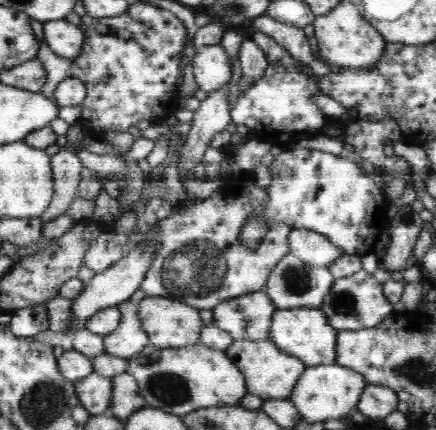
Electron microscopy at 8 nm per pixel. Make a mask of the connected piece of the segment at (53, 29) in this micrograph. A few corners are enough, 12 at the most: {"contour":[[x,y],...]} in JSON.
{"contour":[[43,23],[45,42],[72,61],[84,49],[82,26]]}

